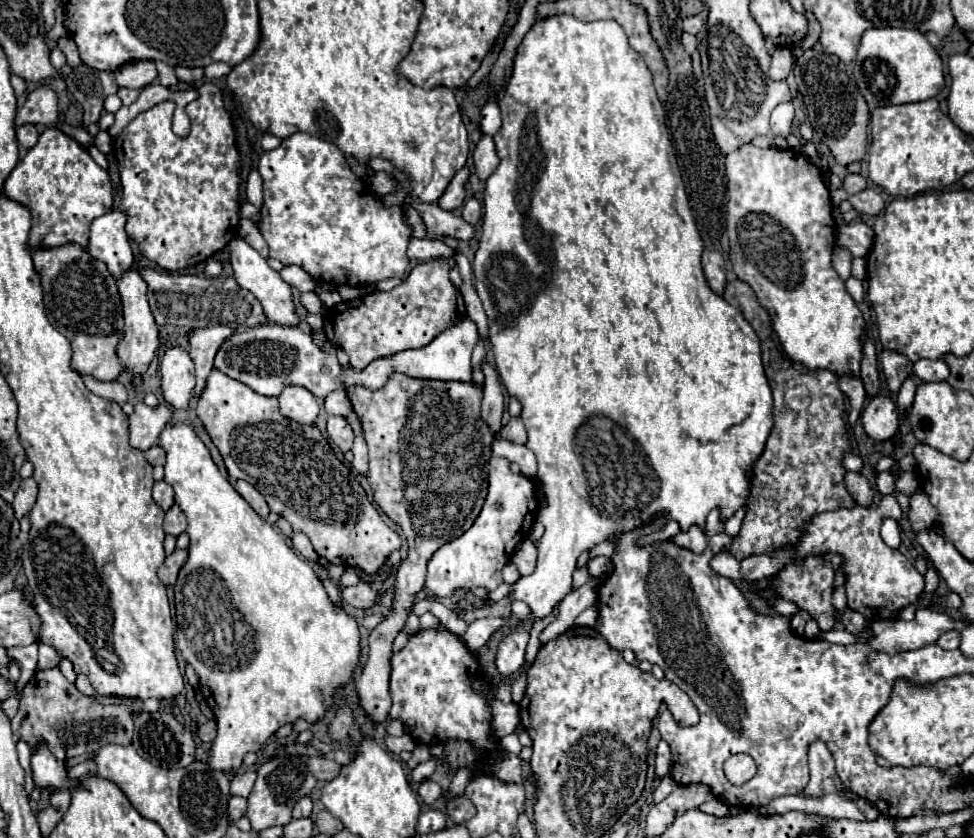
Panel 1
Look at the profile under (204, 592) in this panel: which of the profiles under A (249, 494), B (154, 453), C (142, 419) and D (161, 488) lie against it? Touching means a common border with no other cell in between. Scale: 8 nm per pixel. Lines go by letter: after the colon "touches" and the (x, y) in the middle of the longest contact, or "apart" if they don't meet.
A: touches (247, 502)
B: touches (164, 453)
C: touches (160, 433)
D: touches (172, 489)

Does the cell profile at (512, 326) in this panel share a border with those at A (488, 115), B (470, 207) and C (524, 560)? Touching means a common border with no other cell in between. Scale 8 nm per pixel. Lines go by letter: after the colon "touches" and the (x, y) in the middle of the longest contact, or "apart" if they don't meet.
A: touches (500, 118)
B: touches (482, 214)
C: touches (535, 562)

